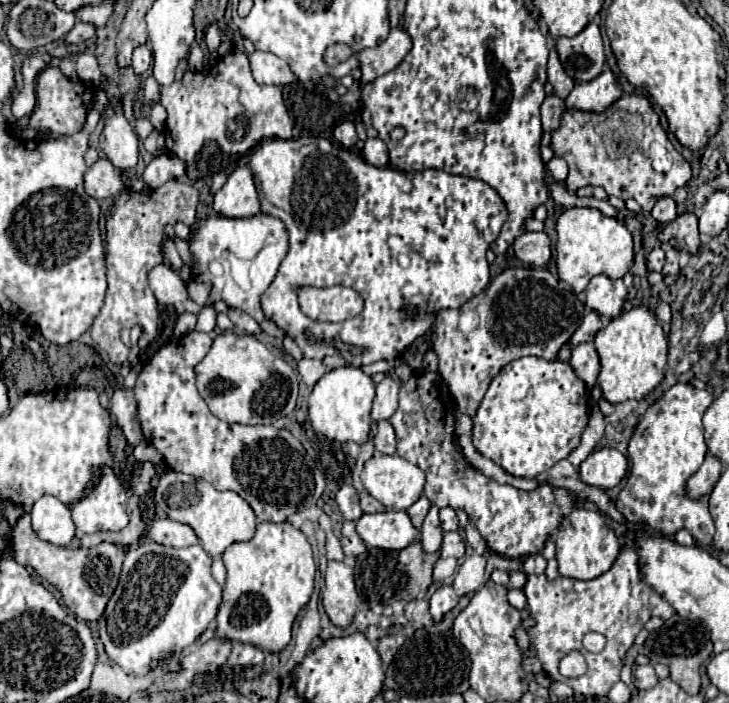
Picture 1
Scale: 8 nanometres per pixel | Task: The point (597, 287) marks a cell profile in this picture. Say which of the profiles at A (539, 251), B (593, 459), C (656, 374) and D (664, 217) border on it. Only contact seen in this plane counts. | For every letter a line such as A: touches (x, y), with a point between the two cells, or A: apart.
A: apart
B: apart
C: touches (614, 318)
D: apart

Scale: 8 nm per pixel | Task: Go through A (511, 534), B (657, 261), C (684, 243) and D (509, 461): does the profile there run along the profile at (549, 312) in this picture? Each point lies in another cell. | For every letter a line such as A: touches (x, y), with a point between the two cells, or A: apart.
A: touches (450, 395)
B: apart
C: apart
D: touches (503, 367)

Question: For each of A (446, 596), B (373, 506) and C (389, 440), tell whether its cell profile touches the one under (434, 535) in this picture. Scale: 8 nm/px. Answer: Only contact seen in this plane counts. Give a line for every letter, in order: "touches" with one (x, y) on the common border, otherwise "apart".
A: apart
B: apart
C: apart

